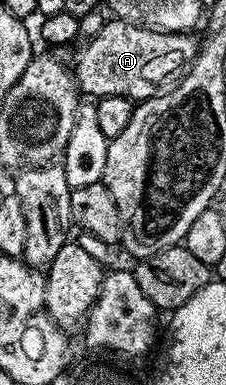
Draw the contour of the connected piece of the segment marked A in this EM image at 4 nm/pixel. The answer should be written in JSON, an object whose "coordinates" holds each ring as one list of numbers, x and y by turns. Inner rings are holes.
{"coordinates":[[110,18,100,34,85,41,82,47,72,64,72,75,85,95,87,92,94,96,90,98,127,96,129,100,141,102,176,87,188,66,197,60,200,40,189,32,153,32,141,24]]}

